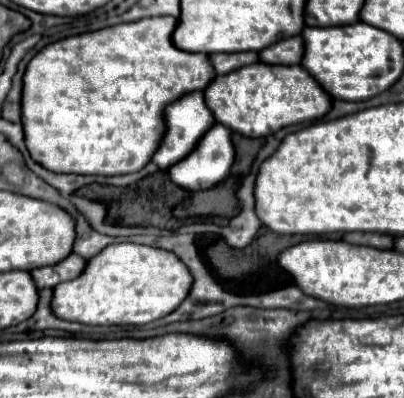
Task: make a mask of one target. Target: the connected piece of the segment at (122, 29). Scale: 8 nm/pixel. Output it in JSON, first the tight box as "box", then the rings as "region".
{"box":[23,17,215,175],"region":[[[149,17],[149,19],[139,19],[133,23],[121,23],[113,27],[105,27],[99,31],[83,33],[83,35],[73,35],[67,39],[61,39],[57,43],[47,45],[41,53],[37,53],[23,75],[23,127],[25,127],[25,143],[27,149],[31,151],[31,157],[47,167],[49,171],[55,173],[79,173],[79,175],[125,175],[125,173],[135,173],[141,171],[155,151],[159,149],[159,143],[167,131],[165,127],[165,107],[177,99],[181,99],[187,93],[193,91],[203,91],[213,79],[215,79],[215,69],[211,59],[205,53],[187,53],[181,51],[173,45],[173,31],[177,27],[175,17]]]}

